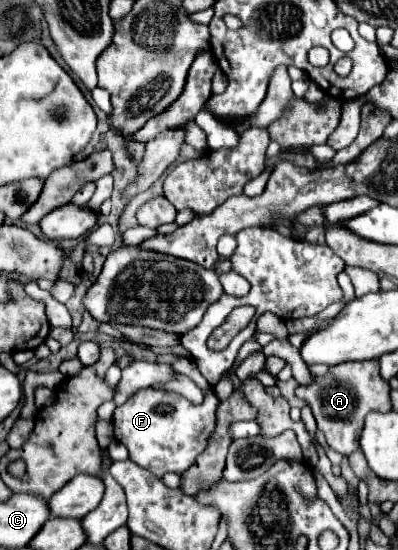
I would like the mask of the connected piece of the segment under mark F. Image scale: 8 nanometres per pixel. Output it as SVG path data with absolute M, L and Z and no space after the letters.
M142 388L132 394L124 406L114 410L114 436L128 448L130 460L150 470L154 476L162 478L166 472L182 474L206 448L208 438L212 436L216 426L216 406L218 398L212 390L204 396L204 402L200 406L194 406L186 398L180 398L172 392Z

